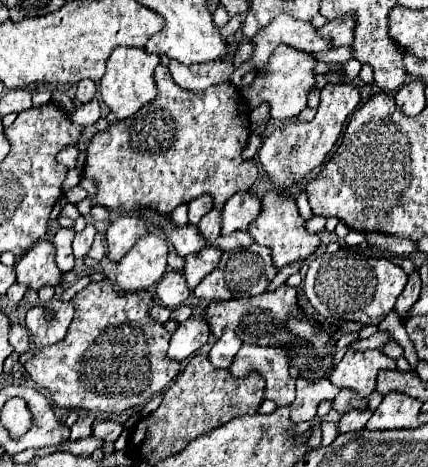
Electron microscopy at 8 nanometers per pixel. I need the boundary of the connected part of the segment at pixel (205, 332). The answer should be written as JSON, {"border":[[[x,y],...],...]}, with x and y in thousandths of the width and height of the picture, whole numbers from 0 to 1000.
{"border":[[[467,677],[439,681],[402,715],[393,767],[421,771],[421,775],[444,767],[486,732],[486,719],[491,719],[491,698],[477,690],[477,681],[467,681]]]}

